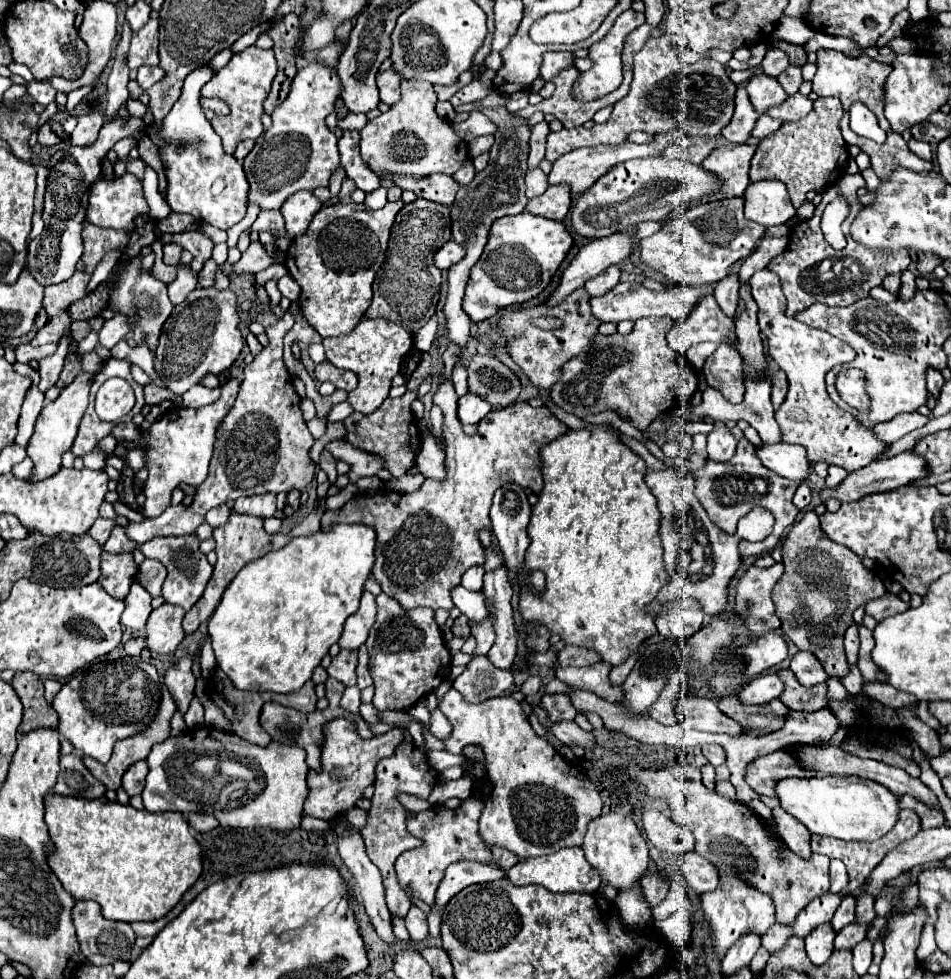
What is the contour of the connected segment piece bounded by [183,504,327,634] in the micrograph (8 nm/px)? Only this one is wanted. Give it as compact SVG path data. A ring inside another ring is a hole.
M325 504L319 506L319 508L315 508L301 524L297 524L297 526L293 528L291 534L267 534L267 532L263 530L263 520L261 520L261 518L247 516L247 514L237 514L235 510L231 510L231 516L229 516L227 524L213 528L217 564L215 564L213 576L211 576L211 580L209 580L209 584L207 584L207 588L205 588L205 594L199 598L199 602L197 602L191 610L187 610L187 614L185 614L185 618L183 618L183 630L185 630L185 634L193 634L193 632L213 614L215 606L217 606L219 600L221 600L223 590L231 584L231 580L237 576L237 572L239 572L245 564L249 564L249 562L265 556L265 554L271 552L271 550L279 550L281 546L285 546L285 544L287 544L291 538L295 538L295 536L307 536L307 534L319 532L319 528L321 528L319 522L321 522L321 516L323 516L325 510L327 510Z

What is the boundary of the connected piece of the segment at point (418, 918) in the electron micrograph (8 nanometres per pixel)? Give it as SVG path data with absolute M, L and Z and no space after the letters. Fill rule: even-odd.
M413 906L405 918L405 926L411 934L411 940L415 942L423 942L429 938L429 928L427 928L427 916L417 908Z

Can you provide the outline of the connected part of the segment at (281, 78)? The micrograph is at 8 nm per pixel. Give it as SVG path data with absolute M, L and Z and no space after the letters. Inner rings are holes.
M287 14L279 22L275 22L267 34L275 42L275 58L277 58L277 66L279 66L279 72L271 86L271 92L267 94L267 98L263 102L265 112L271 114L273 106L277 106L281 100L285 100L291 80L297 74L295 48L301 38L301 22L299 22L297 14Z

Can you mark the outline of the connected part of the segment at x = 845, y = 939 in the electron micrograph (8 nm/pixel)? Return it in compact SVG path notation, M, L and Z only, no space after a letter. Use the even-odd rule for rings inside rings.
M849 924L845 926L843 930L837 932L837 938L835 938L835 948L841 950L841 948L847 948L851 950L855 944L863 942L867 938L867 930L869 930L869 924Z

